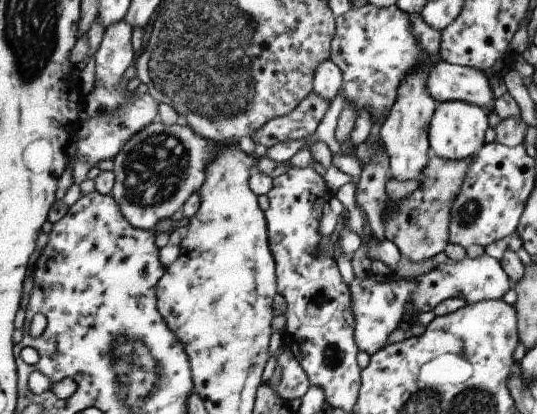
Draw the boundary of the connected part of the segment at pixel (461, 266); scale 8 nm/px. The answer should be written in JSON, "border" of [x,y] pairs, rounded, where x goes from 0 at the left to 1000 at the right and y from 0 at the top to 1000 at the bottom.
{"border":[[[899,611],[890,621],[873,623],[872,618],[844,630],[832,626],[810,643],[801,657],[777,667],[775,671],[739,671],[728,676],[728,669],[713,679],[702,679],[695,662],[663,671],[652,684],[655,698],[657,751],[663,758],[663,821],[672,848],[680,848],[687,860],[708,850],[724,824],[728,804],[739,804],[739,795],[749,795],[747,785],[756,783],[756,756],[760,739],[769,744],[775,739],[775,756],[791,756],[791,751],[808,751],[808,746],[823,729],[840,720],[860,722],[866,734],[886,734],[903,725],[933,725],[939,708],[950,700],[952,679],[946,662],[937,652],[931,633]]]}

